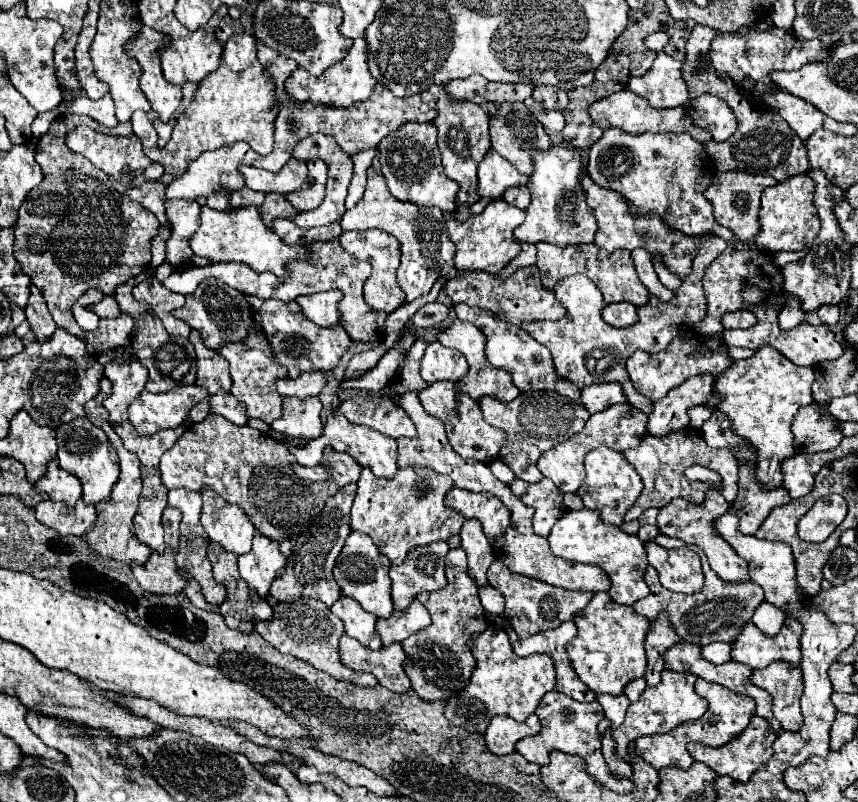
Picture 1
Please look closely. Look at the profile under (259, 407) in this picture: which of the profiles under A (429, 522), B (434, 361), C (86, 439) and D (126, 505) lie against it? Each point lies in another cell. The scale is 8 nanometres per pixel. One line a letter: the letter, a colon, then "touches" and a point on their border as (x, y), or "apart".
A: apart
B: apart
C: apart
D: apart

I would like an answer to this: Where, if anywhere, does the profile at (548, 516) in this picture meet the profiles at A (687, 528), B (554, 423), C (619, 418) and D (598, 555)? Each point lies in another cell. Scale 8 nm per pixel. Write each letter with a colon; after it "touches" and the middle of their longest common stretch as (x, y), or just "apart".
A: apart
B: touches (529, 481)
C: touches (554, 483)
D: touches (556, 522)

